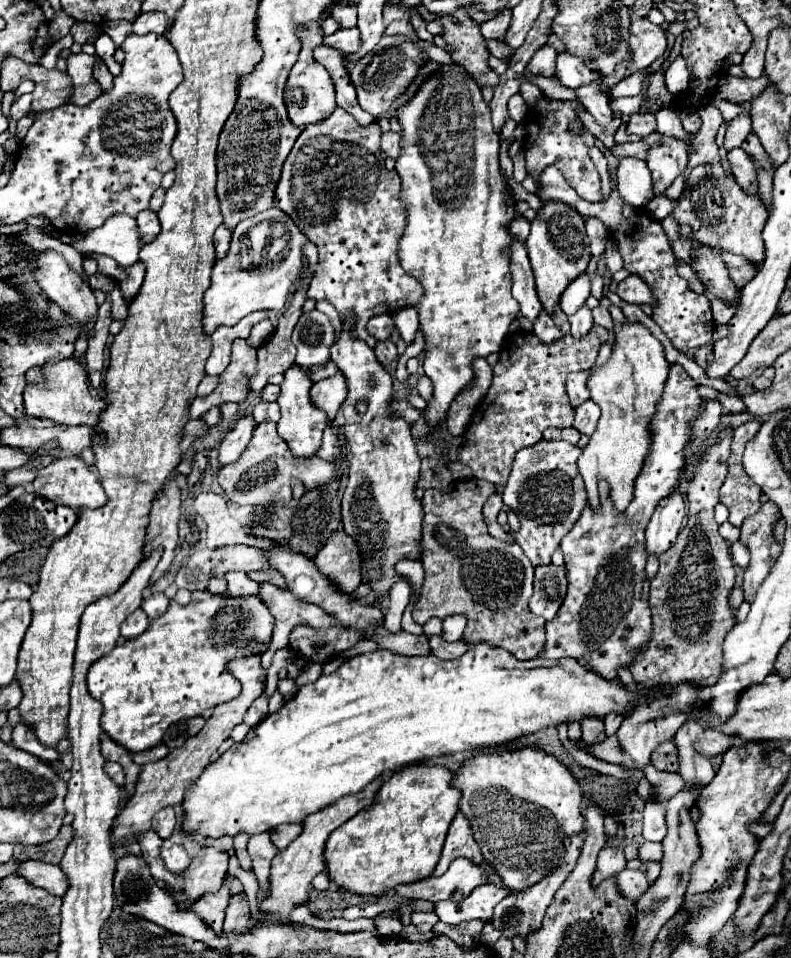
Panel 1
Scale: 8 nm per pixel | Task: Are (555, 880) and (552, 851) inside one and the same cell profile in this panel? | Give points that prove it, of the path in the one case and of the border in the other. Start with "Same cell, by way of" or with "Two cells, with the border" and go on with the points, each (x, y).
Two cells, with the border (510, 892), (521, 892), (548, 877), (549, 873), (552, 873), (561, 864), (562, 858), (565, 856), (565, 841), (569, 837), (583, 833)

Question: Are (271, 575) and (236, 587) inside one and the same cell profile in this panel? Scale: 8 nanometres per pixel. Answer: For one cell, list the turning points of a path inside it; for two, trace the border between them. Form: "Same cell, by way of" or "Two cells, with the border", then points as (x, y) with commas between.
Two cells, with the border (246, 572), (246, 574), (253, 581), (256, 581), (259, 584)

